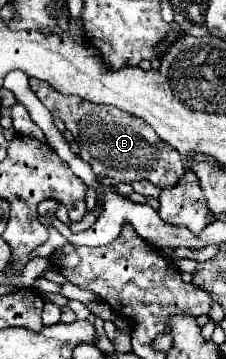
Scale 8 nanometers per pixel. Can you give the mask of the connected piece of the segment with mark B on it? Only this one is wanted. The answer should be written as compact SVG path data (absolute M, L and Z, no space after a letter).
M31 79L31 89L53 113L53 117L59 117L67 125L67 131L71 131L73 139L81 147L81 159L91 163L91 169L95 171L101 185L113 187L119 183L145 179L159 189L167 189L177 185L177 181L183 177L181 155L173 147L167 147L167 143L163 143L155 131L143 123L143 119L137 119L111 105L93 105L73 95L67 97L39 79Z

